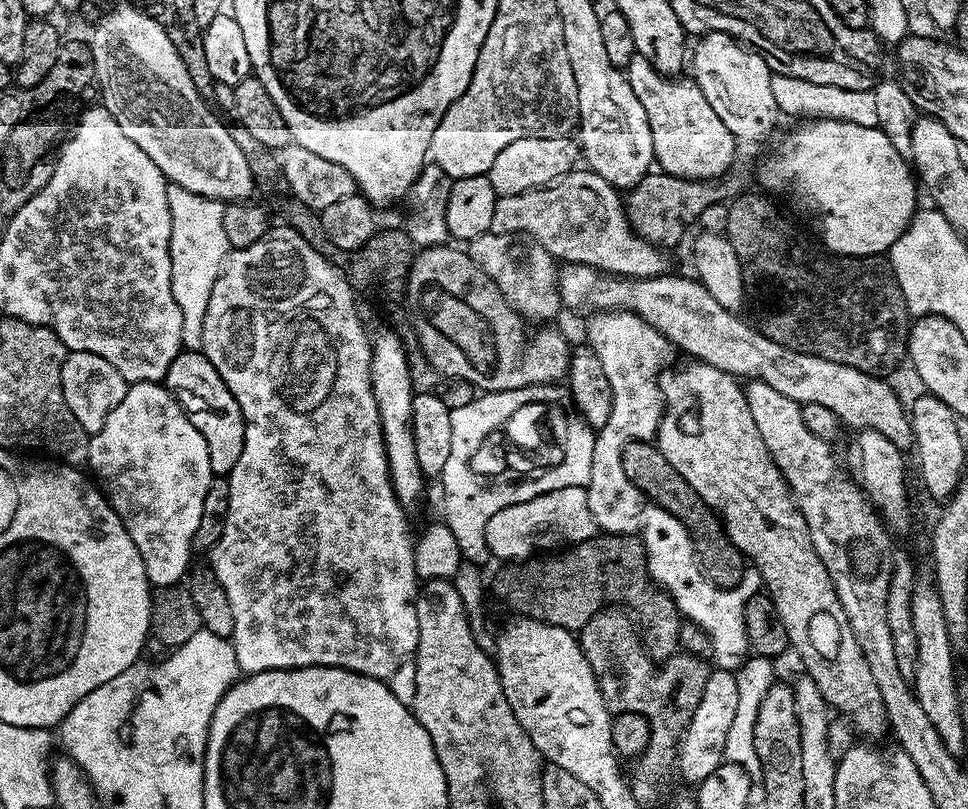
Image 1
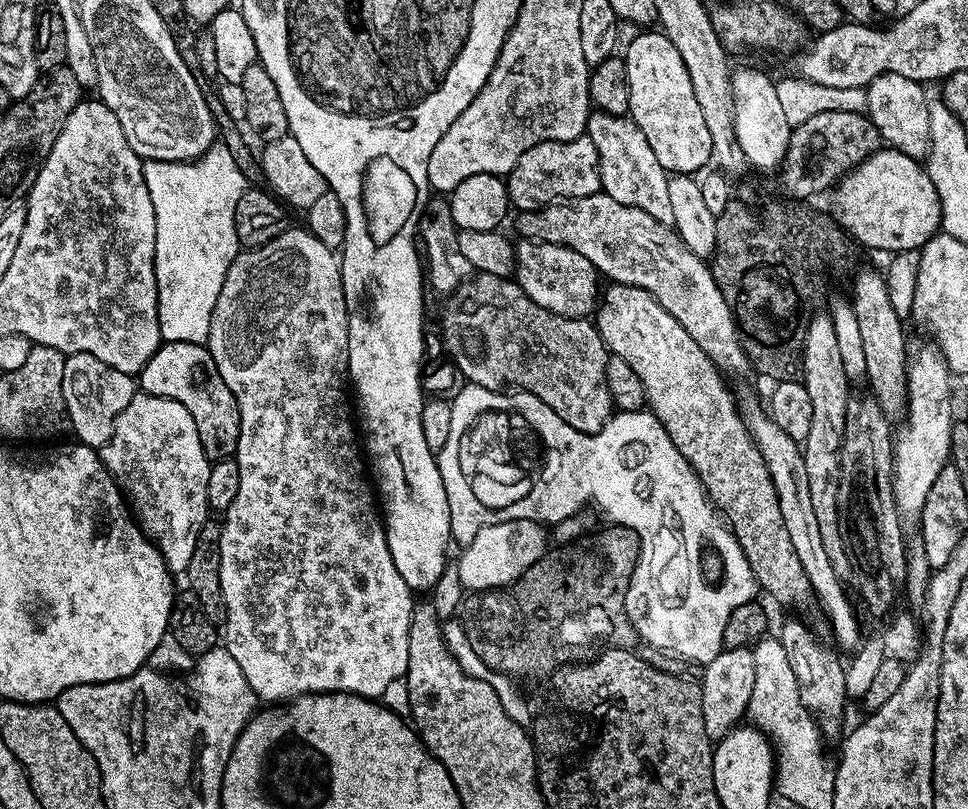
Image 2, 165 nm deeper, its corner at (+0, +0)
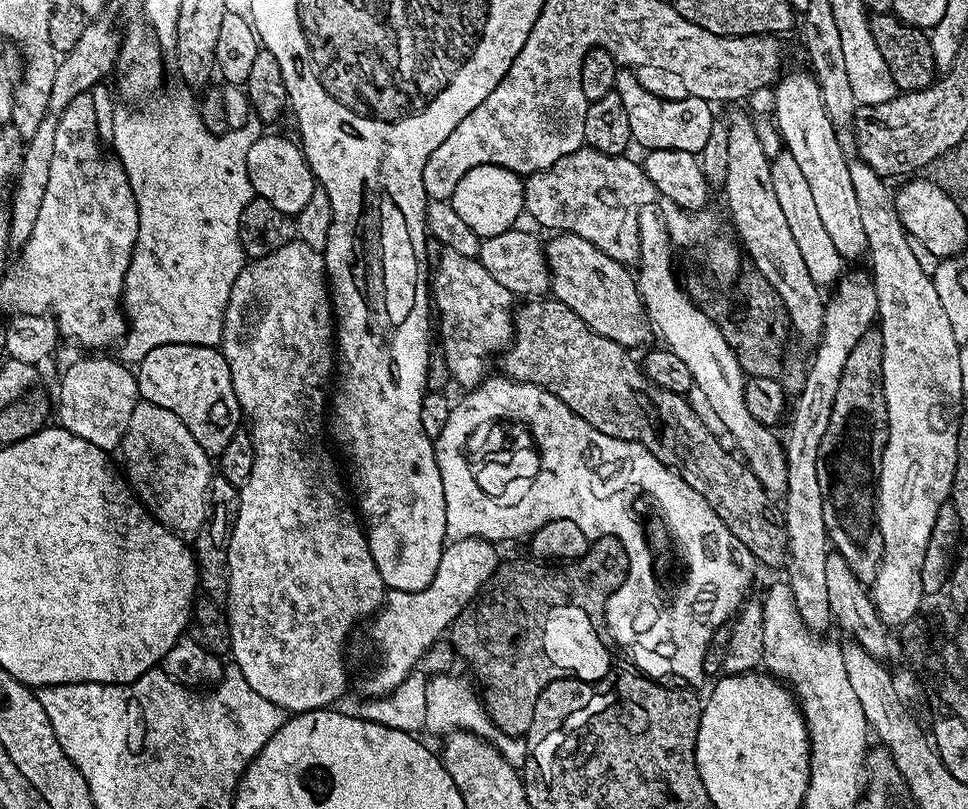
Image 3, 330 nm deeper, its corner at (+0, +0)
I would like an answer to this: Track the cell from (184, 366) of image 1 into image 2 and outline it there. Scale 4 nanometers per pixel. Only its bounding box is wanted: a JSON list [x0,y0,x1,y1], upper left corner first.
[138,342,240,461]

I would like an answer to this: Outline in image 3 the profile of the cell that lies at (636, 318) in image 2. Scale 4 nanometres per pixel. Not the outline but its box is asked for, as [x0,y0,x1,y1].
[546,232,650,350]

